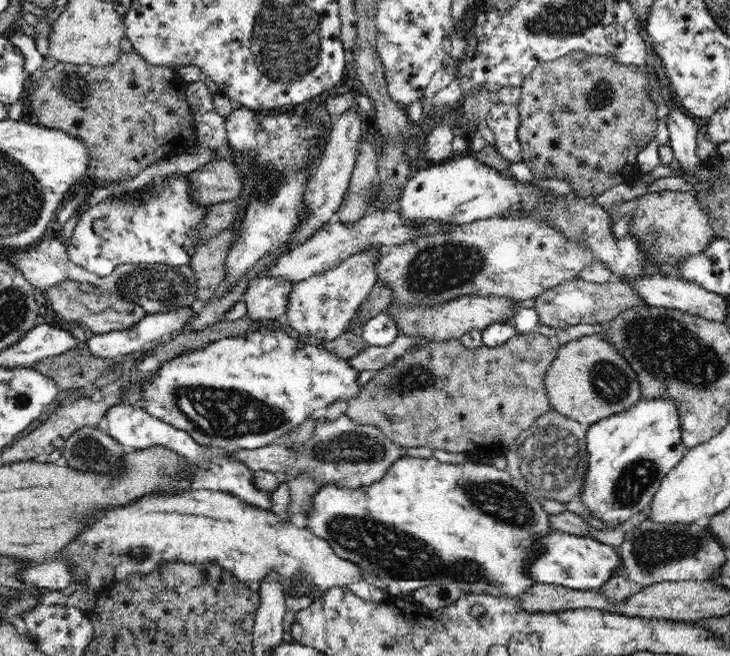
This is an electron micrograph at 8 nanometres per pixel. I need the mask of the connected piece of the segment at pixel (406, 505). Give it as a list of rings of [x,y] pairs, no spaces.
[[[407,457],[396,465],[390,465],[385,475],[367,487],[350,488],[344,485],[326,484],[318,489],[312,497],[312,504],[306,516],[306,528],[312,530],[320,538],[327,539],[330,546],[340,558],[350,559],[364,571],[370,572],[389,586],[388,593],[393,597],[412,594],[417,588],[434,586],[437,584],[456,583],[464,593],[490,594],[493,597],[518,597],[526,593],[532,585],[536,584],[530,575],[530,564],[542,556],[542,538],[554,534],[556,529],[550,527],[550,514],[540,505],[539,498],[528,490],[523,480],[514,478],[506,469],[500,470],[494,465],[477,463],[446,464],[438,462],[436,458]]]

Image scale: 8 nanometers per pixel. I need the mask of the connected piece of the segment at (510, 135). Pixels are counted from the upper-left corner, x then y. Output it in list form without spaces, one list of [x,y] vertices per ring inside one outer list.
[[[496,100],[486,115],[484,125],[492,129],[497,151],[508,161],[523,162],[523,152],[517,132],[520,124],[517,105]]]

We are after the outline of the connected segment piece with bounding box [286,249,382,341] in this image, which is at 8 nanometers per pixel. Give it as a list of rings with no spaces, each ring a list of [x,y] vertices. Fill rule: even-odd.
[[[380,249],[376,250],[376,254],[364,250],[349,256],[330,270],[292,283],[286,312],[290,328],[300,334],[323,338],[326,341],[334,340],[346,332],[346,325],[360,304],[367,300],[372,286],[378,280],[377,264],[380,256],[382,256]]]

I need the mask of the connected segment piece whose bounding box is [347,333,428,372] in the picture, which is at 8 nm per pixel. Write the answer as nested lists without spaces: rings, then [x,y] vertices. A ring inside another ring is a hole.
[[[402,333],[388,346],[367,344],[358,354],[347,358],[347,362],[356,367],[359,372],[364,372],[364,370],[377,371],[388,366],[396,358],[400,358],[400,356],[406,354],[406,351],[409,351],[412,347],[417,347],[420,343],[428,342],[423,338]]]

